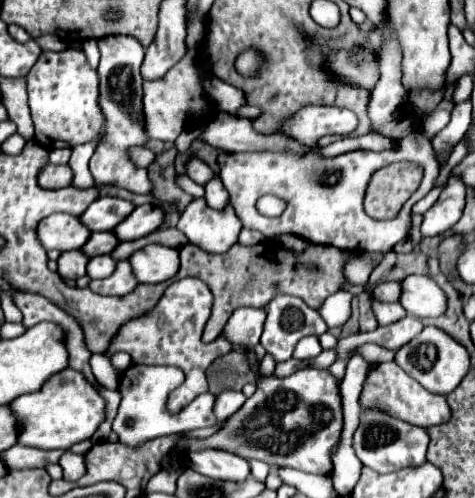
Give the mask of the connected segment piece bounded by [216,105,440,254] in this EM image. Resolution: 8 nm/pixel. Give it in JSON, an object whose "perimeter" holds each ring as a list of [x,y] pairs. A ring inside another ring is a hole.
{"perimeter":[[[307,105],[300,108],[292,118],[280,126],[280,134],[298,140],[302,146],[310,148],[306,154],[294,152],[236,152],[236,154],[220,154],[216,158],[220,166],[220,180],[230,194],[230,202],[236,210],[244,228],[252,228],[262,232],[266,238],[294,234],[312,244],[328,244],[340,250],[352,252],[390,252],[400,240],[404,240],[410,232],[410,216],[412,206],[422,200],[432,188],[440,174],[440,166],[434,160],[432,144],[426,136],[414,132],[400,140],[398,150],[354,150],[340,154],[336,158],[322,158],[318,154],[317,141],[321,131],[335,129],[335,125],[358,125],[358,119],[350,110],[335,106]],[[392,162],[414,162],[424,168],[424,178],[420,188],[412,194],[412,198],[404,204],[400,214],[394,220],[374,220],[364,212],[364,190],[368,186],[370,176]],[[264,194],[274,194],[286,200],[286,210],[280,218],[266,218],[256,210],[256,200]]]}

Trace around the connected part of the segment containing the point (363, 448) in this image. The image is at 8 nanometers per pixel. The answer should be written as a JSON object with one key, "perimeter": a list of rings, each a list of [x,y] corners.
{"perimeter":[[[364,410],[360,416],[360,426],[354,434],[354,450],[360,462],[374,472],[390,474],[400,468],[420,466],[426,462],[426,448],[428,448],[428,434],[422,426],[408,424],[404,420],[392,418],[380,410]]]}

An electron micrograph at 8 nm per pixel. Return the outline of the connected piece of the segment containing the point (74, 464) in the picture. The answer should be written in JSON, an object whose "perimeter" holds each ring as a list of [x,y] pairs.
{"perimeter":[[[70,450],[60,458],[60,466],[64,468],[64,478],[66,478],[66,480],[72,480],[72,482],[80,480],[80,476],[82,476],[84,470],[86,470],[84,456],[78,456],[78,454],[70,452]]]}

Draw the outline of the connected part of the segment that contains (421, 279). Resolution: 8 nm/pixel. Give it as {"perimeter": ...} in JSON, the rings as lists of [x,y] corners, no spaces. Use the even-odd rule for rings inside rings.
{"perimeter":[[[408,276],[402,280],[402,306],[416,318],[438,318],[446,312],[446,294],[430,276]]]}

